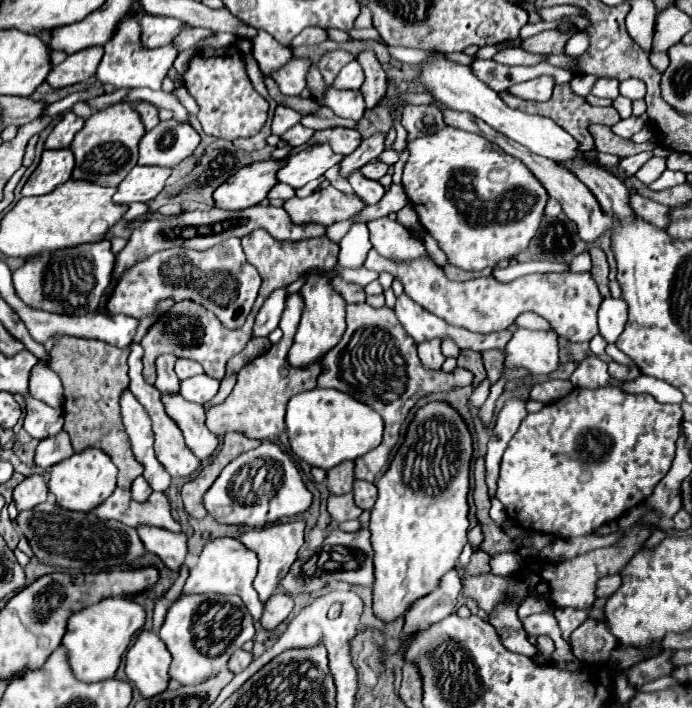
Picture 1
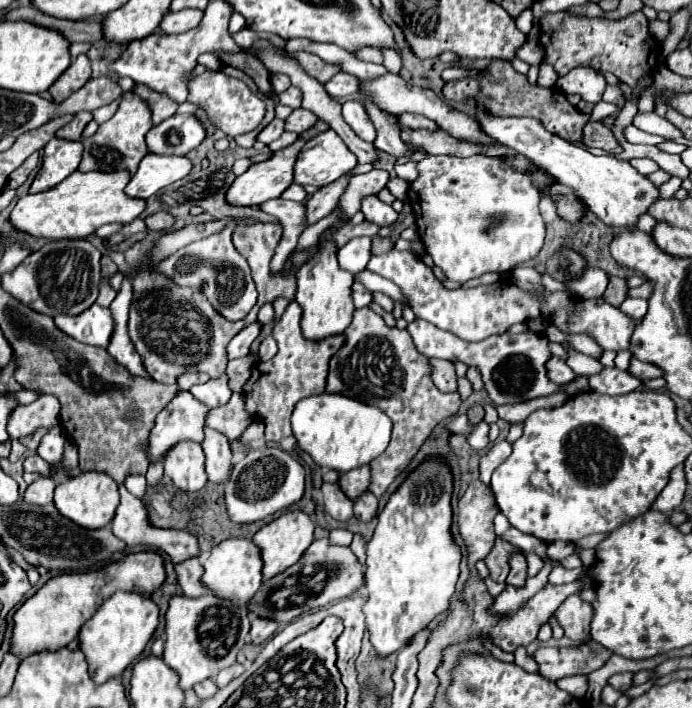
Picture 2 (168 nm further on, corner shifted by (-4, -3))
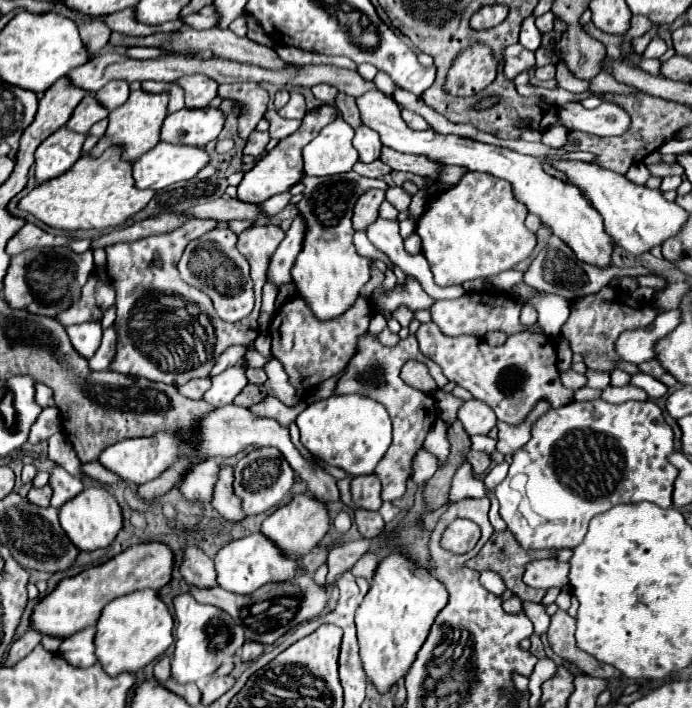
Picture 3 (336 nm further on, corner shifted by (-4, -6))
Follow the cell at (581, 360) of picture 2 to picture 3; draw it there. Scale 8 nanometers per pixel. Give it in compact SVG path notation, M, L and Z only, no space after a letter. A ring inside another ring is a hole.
M587 370L587 384L591 388L607 388L609 386L609 376L607 374L591 374L591 370Z

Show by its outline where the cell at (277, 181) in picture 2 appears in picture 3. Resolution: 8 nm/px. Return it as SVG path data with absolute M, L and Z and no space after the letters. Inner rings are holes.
M325 104L325 106L319 106L311 112L305 114L305 118L301 120L301 126L295 134L279 140L279 144L267 154L263 156L261 160L257 160L257 164L245 172L241 184L237 186L237 194L239 194L239 200L243 202L251 202L251 204L259 204L275 194L281 194L281 192L287 192L293 184L297 184L301 178L303 178L303 156L301 156L301 150L305 144L309 144L319 132L323 126L331 124L335 118L337 118L337 108Z

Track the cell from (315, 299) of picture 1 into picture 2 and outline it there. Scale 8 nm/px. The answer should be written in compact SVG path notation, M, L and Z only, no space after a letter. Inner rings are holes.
M319 241L317 255L313 259L309 259L297 271L295 301L303 309L301 329L303 329L305 339L321 341L331 335L339 335L349 327L351 315L355 311L353 301L351 301L351 283L353 283L353 273L341 269L337 263L337 247L333 243Z

